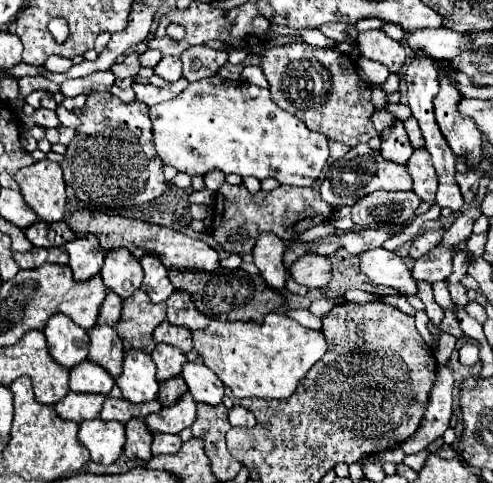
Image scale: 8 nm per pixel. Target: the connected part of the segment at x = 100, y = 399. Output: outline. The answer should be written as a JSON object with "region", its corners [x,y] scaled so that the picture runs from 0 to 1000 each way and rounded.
{"region":[[[142,807],[122,832],[110,836],[110,849],[122,857],[122,865],[162,878],[166,870],[199,865],[215,824],[215,816],[166,816]]]}

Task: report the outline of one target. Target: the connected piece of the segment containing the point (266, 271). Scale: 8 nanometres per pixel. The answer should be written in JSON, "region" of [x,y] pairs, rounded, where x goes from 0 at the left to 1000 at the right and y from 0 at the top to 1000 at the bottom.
{"region":[[[527,480],[511,526],[515,526],[515,547],[523,551],[527,567],[535,571],[548,596],[564,596],[564,600],[576,596],[576,563],[580,563],[572,547],[576,522],[580,522],[580,505],[568,501],[564,489]]]}

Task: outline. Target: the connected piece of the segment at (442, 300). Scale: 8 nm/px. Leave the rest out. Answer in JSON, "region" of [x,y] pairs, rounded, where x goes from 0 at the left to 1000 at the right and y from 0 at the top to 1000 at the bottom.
{"region":[[[888,582],[876,588],[880,619],[899,640],[921,640],[905,582]]]}

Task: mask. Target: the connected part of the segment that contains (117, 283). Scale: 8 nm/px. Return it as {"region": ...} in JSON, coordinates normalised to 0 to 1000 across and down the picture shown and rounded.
{"region":[[[235,513],[215,522],[203,571],[223,600],[260,617],[288,588],[288,551],[256,513]]]}

